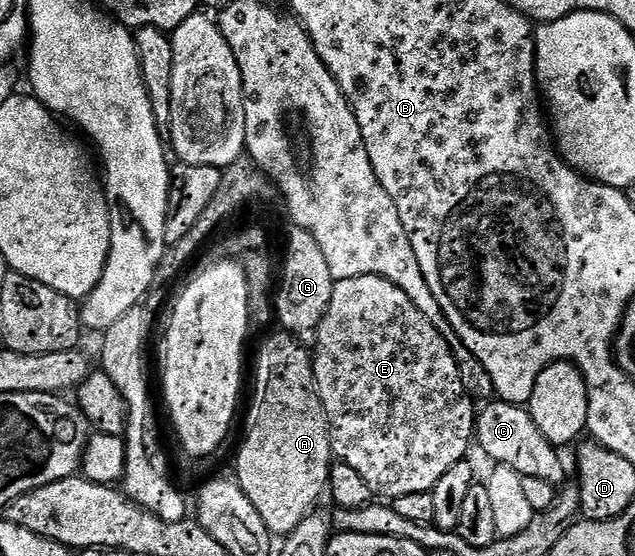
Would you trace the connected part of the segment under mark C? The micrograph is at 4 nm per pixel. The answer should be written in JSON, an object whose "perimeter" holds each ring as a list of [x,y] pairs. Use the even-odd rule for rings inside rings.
{"perimeter":[[[490,401],[476,415],[476,447],[479,447],[495,464],[511,467],[522,477],[538,477],[555,485],[567,482],[566,467],[558,456],[559,448],[536,429],[529,410],[517,403]]]}

